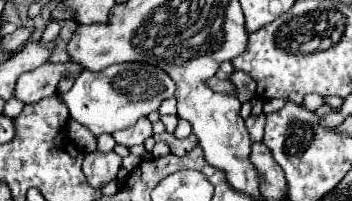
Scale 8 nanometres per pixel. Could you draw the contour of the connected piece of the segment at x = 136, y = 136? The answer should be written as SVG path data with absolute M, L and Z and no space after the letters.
M142 117L132 127L120 129L120 131L116 131L112 135L114 135L116 143L126 145L126 147L132 147L132 145L144 143L148 137L152 137L152 123L148 121L148 117Z

